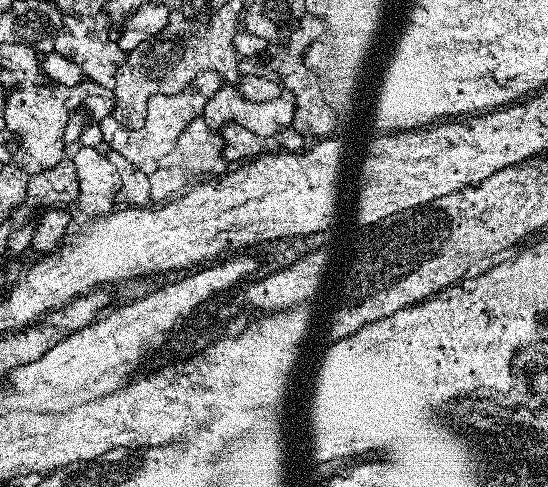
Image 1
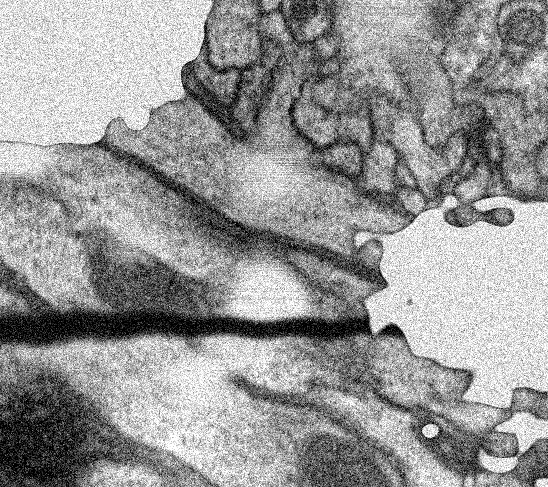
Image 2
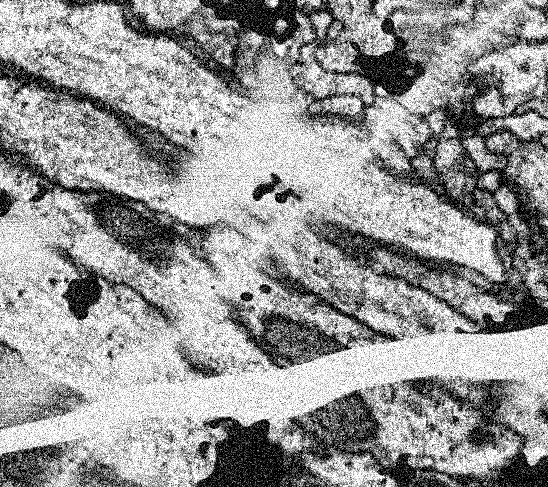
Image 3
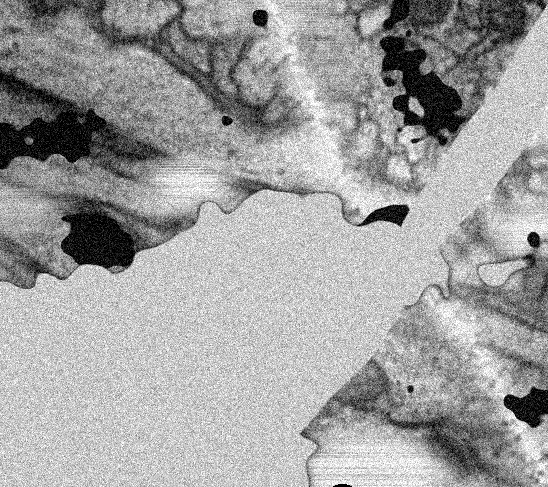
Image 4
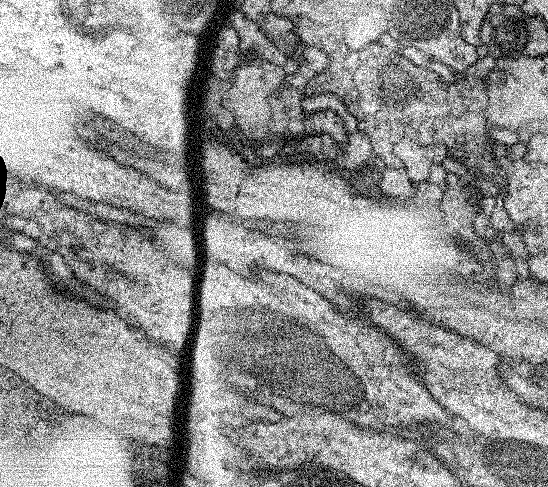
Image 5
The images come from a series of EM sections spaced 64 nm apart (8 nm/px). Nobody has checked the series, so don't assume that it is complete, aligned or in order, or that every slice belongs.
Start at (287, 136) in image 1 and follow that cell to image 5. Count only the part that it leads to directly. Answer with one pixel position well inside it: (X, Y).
(270, 146)

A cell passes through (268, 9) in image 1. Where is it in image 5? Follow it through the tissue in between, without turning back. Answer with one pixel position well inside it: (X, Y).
(255, 0)

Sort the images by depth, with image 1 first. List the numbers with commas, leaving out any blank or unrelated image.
1, 2, 3, 4, 5

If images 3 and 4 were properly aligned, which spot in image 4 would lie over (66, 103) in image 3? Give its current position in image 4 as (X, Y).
(38, 105)

